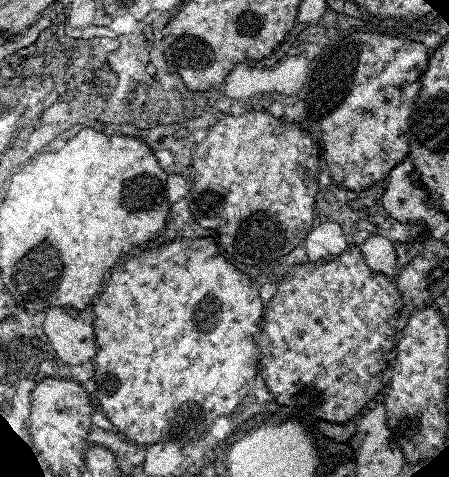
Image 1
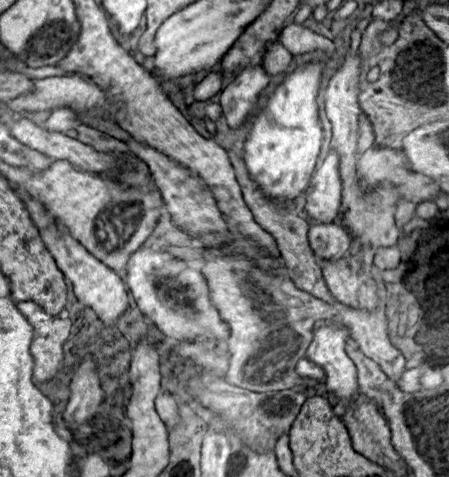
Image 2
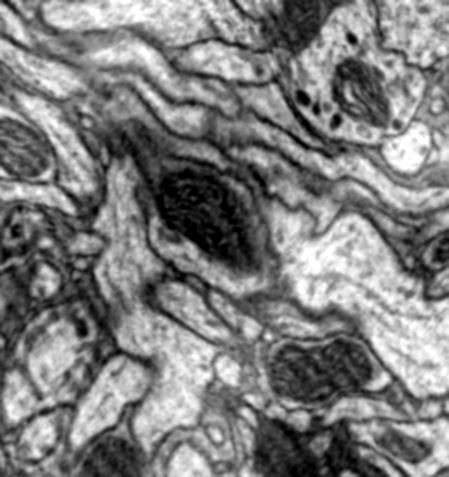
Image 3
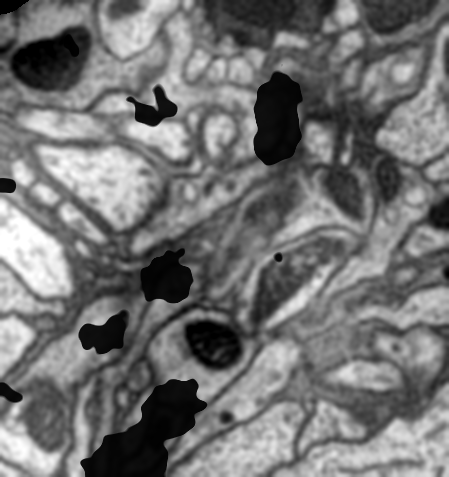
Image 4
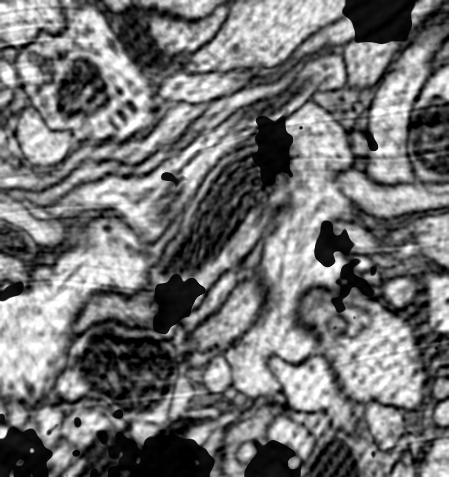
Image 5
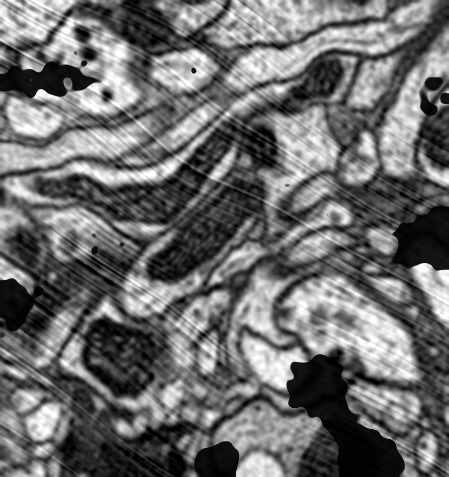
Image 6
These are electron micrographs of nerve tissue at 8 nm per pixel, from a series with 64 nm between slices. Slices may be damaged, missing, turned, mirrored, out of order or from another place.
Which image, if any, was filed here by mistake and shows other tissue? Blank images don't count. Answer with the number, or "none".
1

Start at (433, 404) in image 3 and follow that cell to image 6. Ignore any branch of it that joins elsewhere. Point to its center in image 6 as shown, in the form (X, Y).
(22, 400)

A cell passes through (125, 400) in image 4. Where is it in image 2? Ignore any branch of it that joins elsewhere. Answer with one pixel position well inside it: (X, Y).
(62, 122)

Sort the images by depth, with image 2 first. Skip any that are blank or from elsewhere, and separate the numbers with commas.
2, 4, 6, 5, 3

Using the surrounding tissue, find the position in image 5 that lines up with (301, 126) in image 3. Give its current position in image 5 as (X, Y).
(157, 133)

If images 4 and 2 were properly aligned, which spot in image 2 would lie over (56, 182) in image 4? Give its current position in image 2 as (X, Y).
(286, 65)

